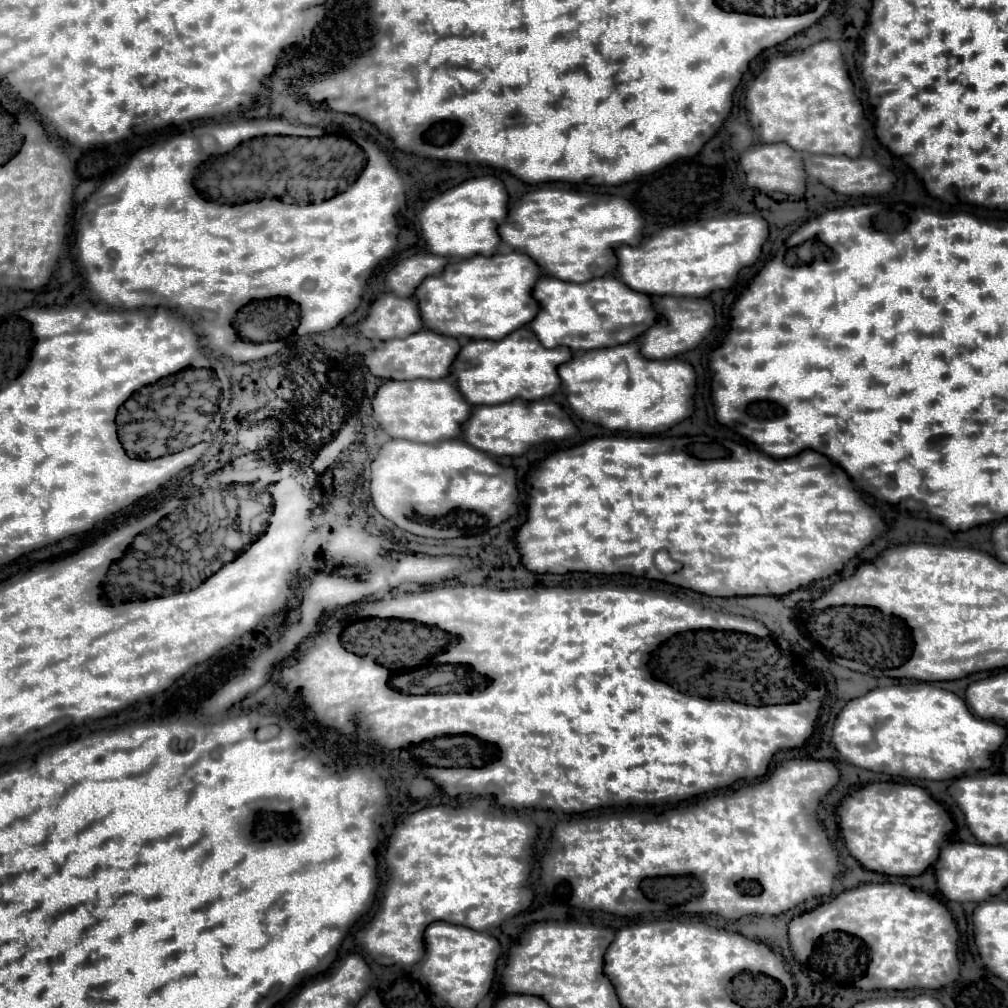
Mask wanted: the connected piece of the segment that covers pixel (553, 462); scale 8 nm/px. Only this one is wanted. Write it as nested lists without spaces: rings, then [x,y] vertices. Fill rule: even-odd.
[[[697,435],[697,437],[594,437],[581,445],[571,449],[563,449],[553,453],[543,461],[543,467],[531,475],[531,489],[529,489],[529,513],[527,523],[517,531],[517,547],[523,557],[523,565],[533,573],[569,573],[569,571],[589,571],[589,573],[631,573],[649,579],[667,581],[655,563],[653,557],[657,551],[665,549],[671,553],[675,561],[683,565],[679,573],[671,575],[671,583],[681,585],[685,589],[693,589],[697,593],[705,593],[711,597],[733,597],[733,595],[787,595],[791,591],[807,589],[813,581],[831,577],[839,573],[849,559],[853,559],[861,549],[869,547],[877,537],[889,531],[887,521],[881,513],[871,506],[864,494],[853,485],[847,473],[835,465],[825,455],[807,449],[789,459],[773,459],[759,451],[753,445],[737,443],[737,441],[713,441],[711,437]]]

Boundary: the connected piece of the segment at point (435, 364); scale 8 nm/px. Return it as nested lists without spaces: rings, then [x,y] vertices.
[[[423,329],[405,339],[389,339],[385,347],[379,347],[365,355],[365,365],[371,369],[373,375],[383,379],[445,379],[449,377],[451,365],[459,351],[459,339]]]

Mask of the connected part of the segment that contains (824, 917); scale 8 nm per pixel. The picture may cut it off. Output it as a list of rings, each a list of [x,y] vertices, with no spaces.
[[[867,883],[841,893],[831,903],[791,921],[789,941],[795,959],[807,961],[809,945],[813,949],[823,935],[833,931],[859,937],[869,947],[871,959],[865,973],[853,979],[857,989],[941,989],[959,977],[957,925],[949,909],[925,891],[901,883]]]

